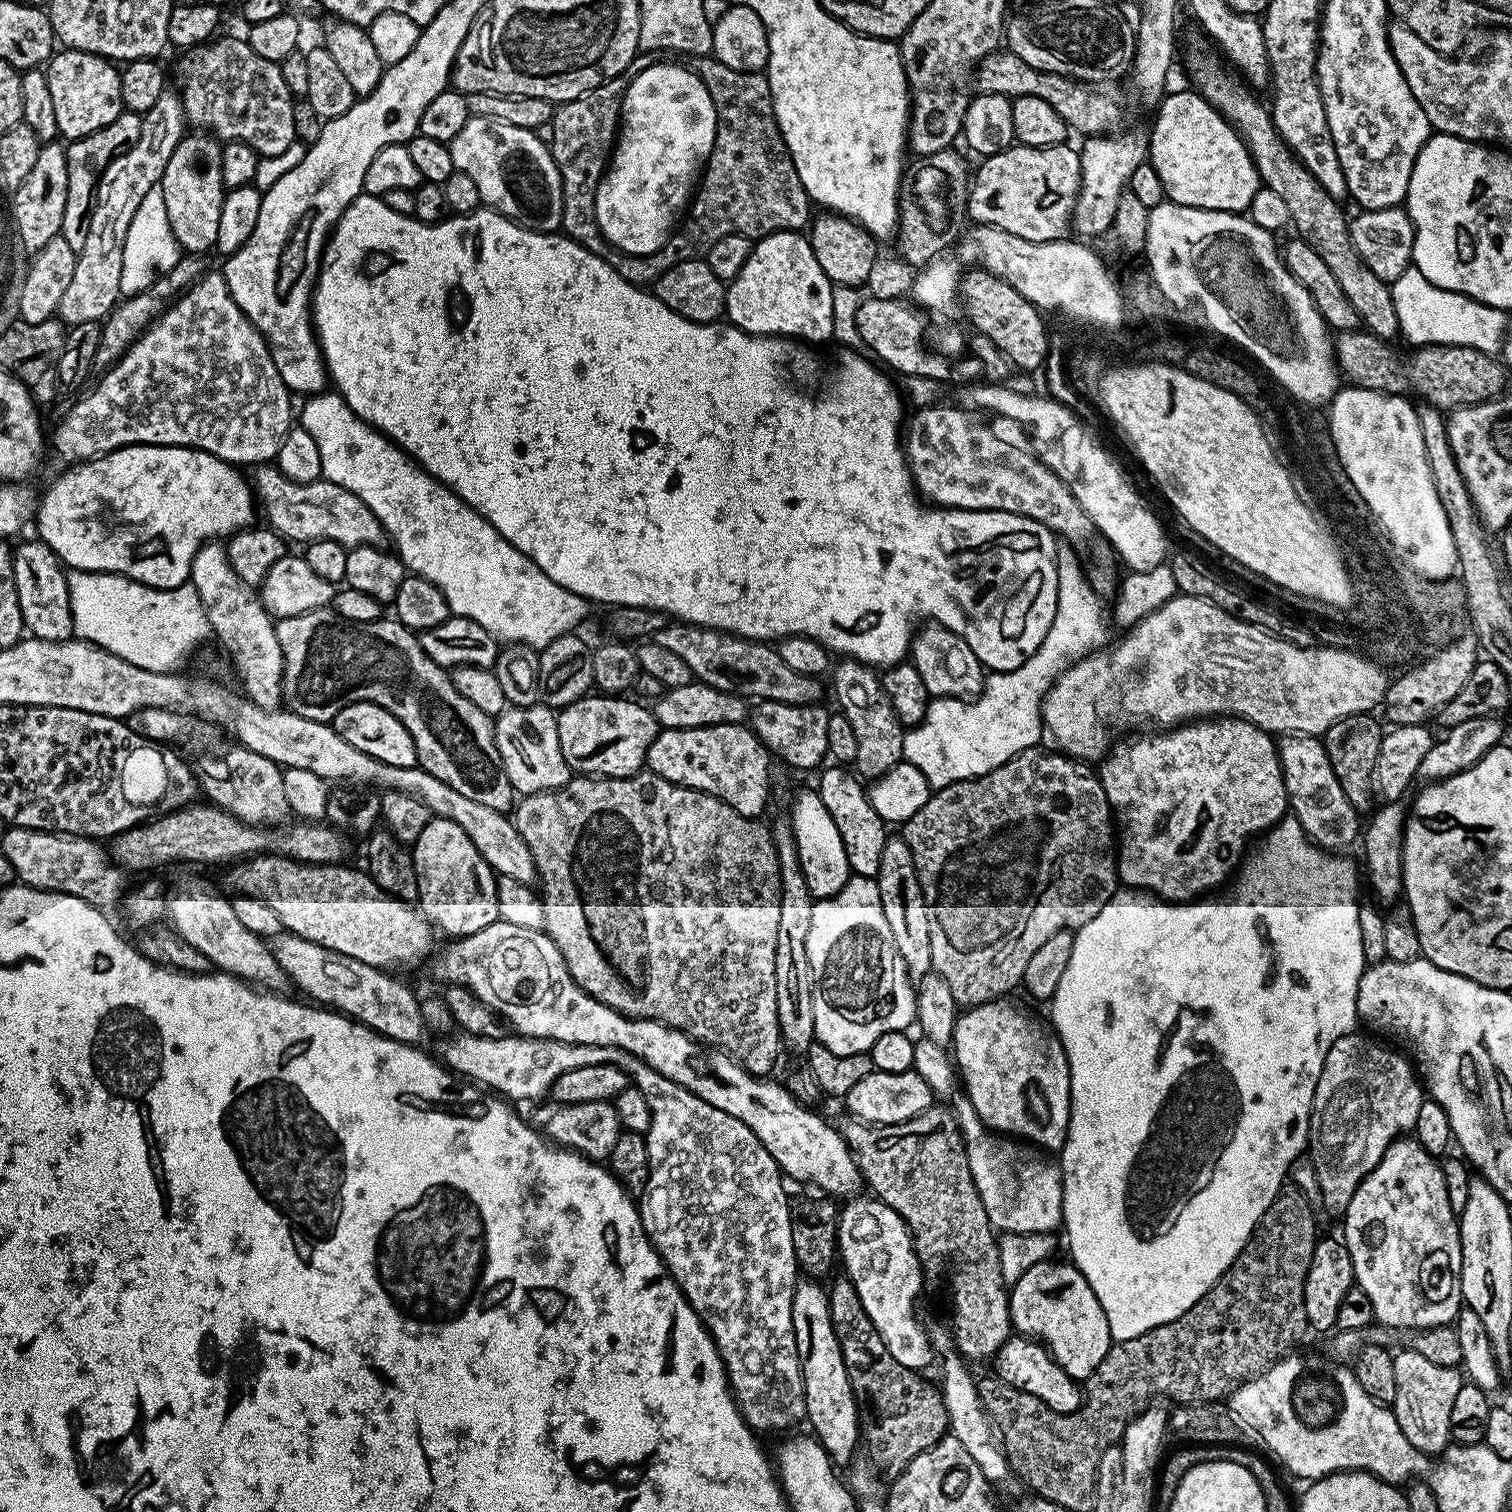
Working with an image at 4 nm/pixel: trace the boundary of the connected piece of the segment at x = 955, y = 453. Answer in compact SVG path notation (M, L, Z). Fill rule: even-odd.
M920 408L906 424L906 455L912 471L912 483L917 493L929 505L942 508L965 508L975 512L1009 512L1036 520L1046 526L1061 541L1077 542L1094 536L1092 520L1082 510L1078 498L1027 447L1019 448L1000 436L995 436L980 424L968 424L960 408Z

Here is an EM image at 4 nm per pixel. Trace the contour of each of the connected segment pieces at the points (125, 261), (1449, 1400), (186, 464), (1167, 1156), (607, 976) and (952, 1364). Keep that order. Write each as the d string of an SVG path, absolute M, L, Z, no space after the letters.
M159 186L150 190L146 198L142 198L142 206L138 206L138 214L134 214L134 222L130 222L130 230L126 234L126 246L122 258L121 293L125 297L137 296L146 290L159 276L169 272L182 255L170 230L170 218L166 218L166 202L162 198Z
M1403 1350L1394 1355L1395 1393L1390 1407L1402 1434L1406 1434L1406 1442L1427 1456L1435 1457L1450 1443L1450 1410L1462 1383L1459 1375L1456 1368L1438 1366L1417 1352Z
M131 444L105 456L98 456L95 460L77 462L63 469L64 473L49 486L38 500L38 507L34 517L34 525L39 539L51 546L60 559L69 569L77 572L114 572L117 576L125 576L145 584L151 588L177 588L180 584L189 583L192 574L192 563L198 549L213 538L227 538L233 532L249 527L252 520L258 516L258 508L254 503L254 488L243 476L241 469L234 464L228 464L214 454L202 451L201 448L181 448L179 446L165 446L162 444Z
M1288 814L1288 815L1285 815L1285 817L1284 817L1284 819L1282 819L1282 820L1280 820L1280 821L1278 821L1278 823L1276 823L1276 824L1274 824L1274 825L1272 825L1272 827L1271 827L1271 828L1269 828L1269 829L1268 829L1268 831L1267 831L1267 832L1265 832L1265 833L1263 833L1263 835L1261 835L1261 836L1260 836L1260 837L1259 837L1259 839L1257 839L1257 840L1256 840L1256 841L1255 841L1255 844L1254 844L1254 847L1253 847L1253 848L1252 848L1252 849L1251 849L1251 851L1249 851L1249 852L1248 852L1248 853L1247 853L1247 855L1245 855L1245 856L1244 856L1244 857L1243 857L1243 859L1241 859L1241 861L1240 861L1240 863L1239 863L1239 865L1238 865L1238 871L1237 871L1237 872L1236 872L1236 873L1235 873L1235 876L1234 876L1234 879L1233 879L1233 880L1232 880L1232 881L1231 881L1231 884L1232 884L1232 883L1233 883L1233 884L1232 884L1232 900L1208 900L1208 899L1212 899L1212 898L1197 898L1197 899L1195 899L1195 900L1193 900L1193 901L1191 901L1191 902L1169 902L1169 901L1167 901L1167 900L1162 900L1162 899L1159 899L1159 898L1153 898L1153 897L1152 897L1152 896L1151 896L1151 895L1148 895L1148 894L1128 894L1128 895L1132 895L1132 896L1123 896L1123 894L1117 894L1117 895L1115 895L1115 896L1113 896L1113 898L1112 898L1112 900L1111 900L1111 901L1110 901L1110 902L1106 902L1106 906L1102 906L1102 910L1098 910L1098 914L1097 914L1097 915L1096 915L1096 916L1095 916L1095 917L1094 917L1094 918L1090 918L1090 922L1086 922L1086 923L1085 923L1085 924L1084 924L1084 925L1083 925L1083 926L1082 926L1082 927L1081 927L1081 928L1080 928L1080 929L1078 929L1078 931L1077 931L1077 932L1076 932L1076 933L1075 933L1075 937L1076 937L1076 941L1075 941L1075 942L1074 942L1074 954L1070 954L1070 966L1066 966L1066 974L1062 974L1062 982L1058 982L1058 990L1057 990L1057 991L1056 991L1056 993L1054 993L1054 995L1053 995L1053 996L1052 996L1052 998L1051 998L1051 1001L1050 1001L1050 1007L1052 1007L1052 1020L1051 1020L1051 1019L1050 1019L1050 1024L1051 1024L1051 1027L1052 1027L1052 1028L1053 1028L1053 1029L1054 1029L1054 1031L1055 1031L1055 1033L1056 1033L1056 1035L1057 1035L1057 1036L1059 1036L1059 1037L1060 1037L1060 1041L1061 1041L1061 1042L1062 1042L1062 1046L1063 1046L1063 1047L1064 1047L1064 1049L1065 1049L1065 1050L1066 1050L1066 1054L1067 1054L1067 1055L1068 1055L1068 1065L1069 1065L1069 1066L1070 1066L1070 1086L1071 1086L1071 1087L1072 1087L1072 1113L1071 1113L1071 1114L1070 1114L1070 1118L1069 1118L1069 1119L1068 1119L1068 1137L1067 1137L1067 1138L1066 1138L1066 1142L1065 1142L1065 1143L1064 1143L1064 1146L1063 1146L1063 1148L1061 1148L1061 1149L1059 1149L1059 1152L1058 1152L1058 1156L1060 1156L1060 1160L1059 1160L1059 1159L1058 1159L1058 1167L1059 1167L1059 1169L1060 1169L1060 1171L1061 1171L1061 1173L1062 1173L1062 1175L1063 1175L1063 1178L1064 1178L1064 1193L1063 1193L1063 1194L1062 1194L1062 1206L1063 1206L1063 1207L1064 1207L1064 1219L1063 1219L1063 1221L1062 1221L1062 1228L1063 1228L1063 1231L1065 1231L1065 1230L1066 1230L1066 1231L1068 1231L1068 1248L1069 1248L1069 1250L1070 1250L1070 1251L1072 1251L1072 1256L1070 1256L1070 1260L1071 1260L1071 1263L1073 1263L1073 1264L1075 1264L1075 1265L1076 1265L1076 1268L1077 1268L1077 1269L1078 1269L1078 1270L1079 1270L1079 1272L1080 1272L1080 1273L1082 1273L1082 1275L1084 1275L1084 1277L1085 1277L1085 1278L1086 1278L1086 1282L1090 1282L1090 1286L1091 1286L1091 1287L1092 1287L1092 1289L1093 1289L1093 1290L1094 1290L1094 1294L1095 1294L1095 1295L1096 1295L1096 1297L1097 1297L1097 1298L1098 1298L1098 1302L1099 1302L1099 1303L1100 1303L1100 1305L1101 1305L1101 1306L1102 1306L1102 1310L1103 1310L1103 1311L1104 1311L1104 1313L1105 1313L1105 1314L1106 1314L1106 1322L1107 1322L1107 1323L1108 1323L1108 1325L1109 1325L1109 1326L1110 1326L1110 1334L1111 1334L1111 1335L1112 1335L1112 1339L1113 1339L1113 1341L1117 1341L1117 1340L1129 1340L1129 1339L1130 1339L1130 1338L1138 1338L1138 1334L1146 1334L1146 1330L1154 1330L1154 1329L1155 1329L1155 1328L1157 1328L1157 1327L1158 1327L1158 1326L1162 1326L1162 1325L1163 1325L1163 1324L1165 1324L1165 1323L1166 1323L1166 1322L1174 1322L1174 1321L1175 1321L1175 1320L1177 1320L1177 1319L1178 1319L1178 1318L1179 1318L1179 1316L1181 1316L1181 1315L1182 1315L1182 1314L1186 1314L1186 1310L1190 1310L1190 1306L1194 1306L1194 1302L1198 1302L1198 1301L1199 1301L1199 1300L1200 1300L1200 1299L1202 1299L1202 1298L1203 1298L1203 1297L1204 1297L1204 1296L1205 1296L1205 1294L1207 1294L1207 1292L1208 1292L1208 1291L1209 1291L1209 1290L1210 1290L1210 1289L1211 1289L1211 1288L1213 1288L1213 1286L1214 1286L1214 1285L1216 1285L1216 1283L1217 1283L1217 1282L1218 1282L1218 1278L1222 1278L1222 1274L1223 1274L1223 1273L1224 1273L1224 1271L1226 1271L1226 1269L1227 1269L1227 1268L1228 1268L1228 1267L1230 1267L1230 1265L1231 1265L1231 1264L1232 1264L1232 1263L1233 1263L1233 1262L1235 1262L1235 1260L1236 1260L1236 1259L1238 1259L1238 1258L1239 1258L1239 1257L1240 1257L1240 1251L1242 1251L1242 1250L1243 1250L1243 1248L1244 1248L1244 1247L1245 1247L1245 1246L1246 1246L1246 1242L1247 1242L1247 1241L1248 1241L1248 1240L1249 1240L1249 1238L1251 1238L1251 1236L1252 1236L1252 1232L1253 1232L1253 1230L1254 1230L1254 1229L1256 1229L1256 1224L1257 1224L1257 1222L1259 1222L1259 1220L1260 1220L1260 1219L1261 1219L1261 1218L1262 1218L1262 1214L1266 1214L1266 1210L1267 1210L1267 1207L1268 1207L1268 1206L1270 1206L1270 1202L1273 1202L1273 1201L1274 1201L1274 1194L1278 1194L1278 1190L1279 1190L1279 1182L1280 1182L1280 1179L1281 1179L1281 1174L1280 1174L1280 1171L1282 1171L1282 1169L1284 1169L1284 1168L1285 1168L1285 1167L1286 1167L1286 1160L1287 1160L1287 1159L1288 1159L1288 1158L1291 1158L1291 1157L1293 1157L1293 1156L1295 1156L1295 1155L1298 1155L1298 1154L1300 1154L1300 1153L1301 1153L1301 1152L1302 1152L1302 1138L1304 1138L1304 1137L1307 1137L1307 1135L1308 1135L1308 1119L1309 1119L1309 1118L1310 1118L1310 1110L1311 1110L1311 1109L1312 1109L1312 1099L1313 1099L1313 1098L1314 1098L1314 1090L1315 1090L1315 1089L1316 1089L1316 1087L1317 1087L1317 1086L1318 1086L1318 1078L1319 1078L1319 1077L1320 1077L1320 1075L1321 1075L1321 1074L1322 1074L1322 1066L1323 1066L1323 1065L1324 1065L1324 1059L1325 1059L1325 1058L1326 1058L1326 1054L1327 1054L1327 1053L1328 1053L1328 1051L1329 1051L1329 1050L1330 1050L1330 1046L1331 1046L1331 1045L1332 1045L1332 1043L1333 1043L1333 1042L1334 1042L1334 1041L1336 1041L1336 1039L1338 1039L1338 1037L1339 1037L1339 1036L1342 1036L1342 1035L1345 1035L1345 1034L1348 1034L1348 1033L1351 1033L1351 1032L1352 1032L1352 1031L1353 1031L1353 1029L1355 1029L1355 1028L1352 1028L1352 1027L1354 1027L1354 1026L1355 1026L1355 1027L1357 1027L1357 1024L1358 1024L1358 1017L1357 1017L1357 1014L1356 1014L1356 995L1357 995L1357 994L1358 994L1358 982L1359 982L1359 981L1360 981L1360 976L1361 976L1361 974L1362 974L1362 973L1363 973L1363 972L1364 972L1364 970L1365 970L1365 967L1366 967L1366 961L1365 961L1365 959L1364 959L1364 955L1363 955L1363 954L1362 954L1362 930L1358 930L1358 910L1359 910L1359 909L1360 909L1360 906L1361 906L1361 901L1360 901L1360 899L1361 899L1361 897L1360 897L1360 898L1359 898L1359 896L1360 896L1360 884L1361 884L1361 888L1362 888L1362 880L1361 880L1361 877L1360 877L1360 880L1359 880L1359 878L1358 878L1358 877L1356 877L1356 864L1355 864L1355 862L1354 862L1354 861L1352 861L1352 860L1347 860L1347 858L1346 858L1346 857L1344 857L1344 854L1333 854L1333 853L1332 853L1332 852L1331 852L1331 851L1328 851L1328 850L1325 850L1325 849L1323 849L1323 848L1321 848L1321 847L1320 847L1320 845L1319 845L1319 844L1314 844L1314 843L1313 843L1313 842L1312 842L1312 840L1311 840L1311 839L1310 839L1310 838L1309 838L1309 836L1307 836L1307 834L1305 834L1305 832L1304 832L1304 831L1303 831L1303 830L1302 830L1302 826L1301 826L1301 825L1300 825L1300 823L1299 823L1299 822L1298 822L1298 821L1296 821L1296 818L1295 818L1295 816L1293 816L1293 815L1291 815L1291 814Z
M641 770L635 776L597 778L573 775L562 788L535 792L515 805L514 823L518 834L530 846L534 858L538 892L544 902L543 931L558 946L574 982L598 1002L618 1010L633 1020L657 1020L685 1032L705 1046L727 1052L752 1076L767 1077L782 1053L778 1026L778 990L774 978L774 958L778 950L780 913L780 863L769 825L751 816L738 814L716 796L666 782L666 778Z
M951 1351L946 1353L942 1360L942 1382L940 1382L947 1410L949 1431L951 1435L958 1438L958 1442L962 1443L974 1462L978 1463L979 1469L982 1470L983 1476L989 1480L989 1483L996 1484L1005 1477L1009 1477L1008 1460L1004 1456L1003 1449L995 1440L991 1419L980 1400L977 1381L975 1378L973 1380L964 1366L964 1364L966 1365L965 1359L957 1351Z

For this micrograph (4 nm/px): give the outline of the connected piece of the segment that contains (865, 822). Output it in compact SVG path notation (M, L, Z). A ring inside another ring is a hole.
M825 767L819 773L821 776L818 791L822 798L822 806L830 810L830 818L834 818L834 826L838 826L838 834L842 834L842 846L846 850L849 869L855 875L875 878L878 874L878 866L882 862L882 846L890 838L889 833L884 833L886 822L876 813L874 806L868 800L865 785L847 767L831 767Z

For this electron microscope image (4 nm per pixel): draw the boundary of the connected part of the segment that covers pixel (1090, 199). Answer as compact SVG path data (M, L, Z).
M1121 130L1115 134L1090 136L1083 141L1084 148L1079 149L1080 193L1076 195L1076 211L1072 213L1072 228L1077 237L1100 236L1113 227L1119 196L1126 190L1130 174L1148 160L1148 137L1147 131Z

